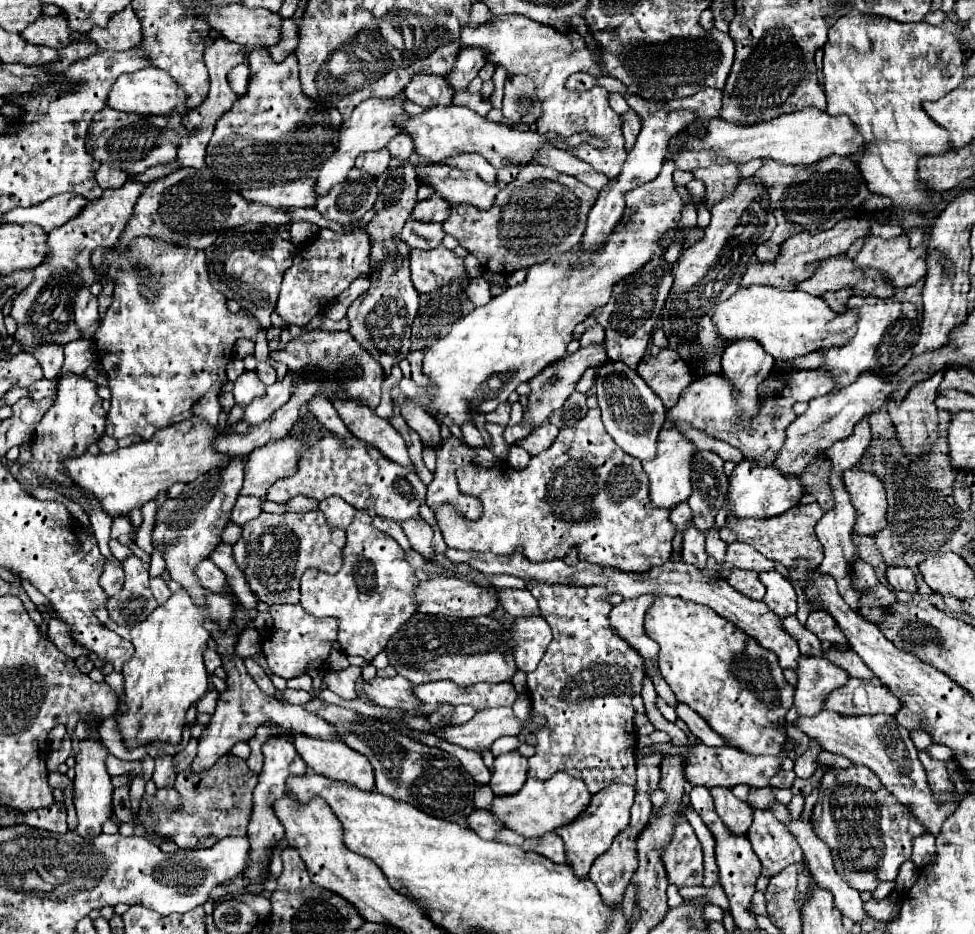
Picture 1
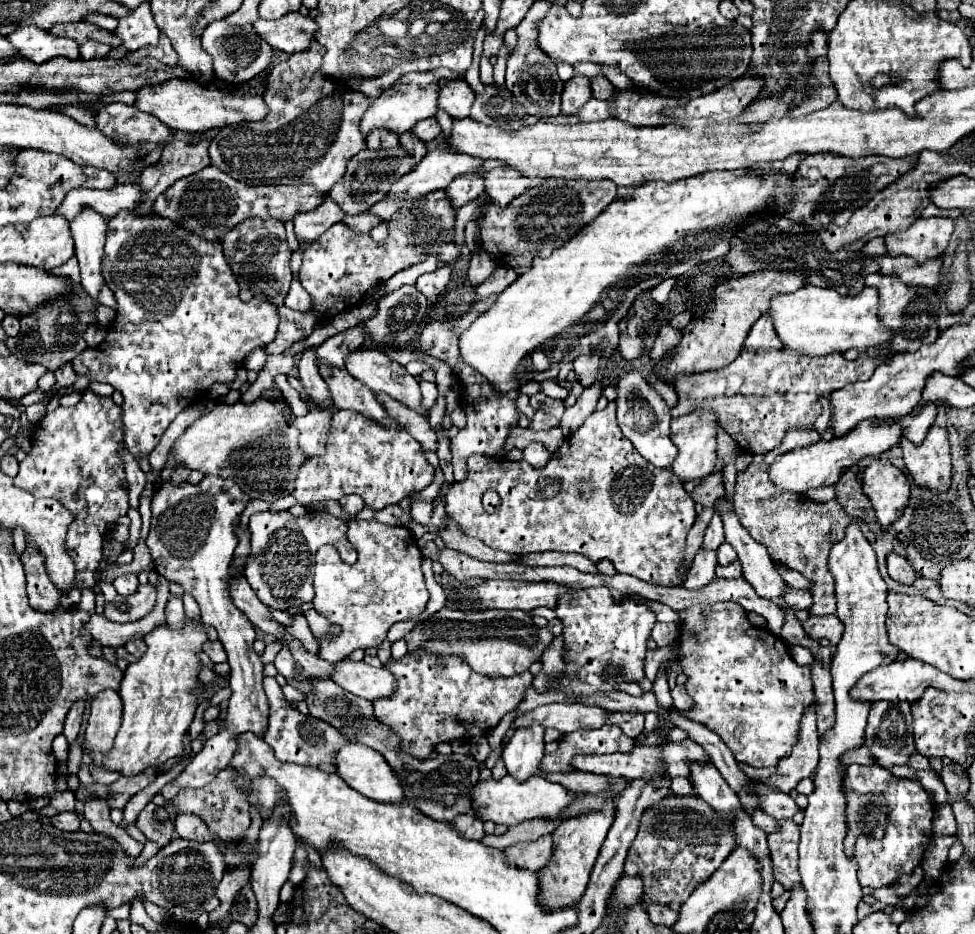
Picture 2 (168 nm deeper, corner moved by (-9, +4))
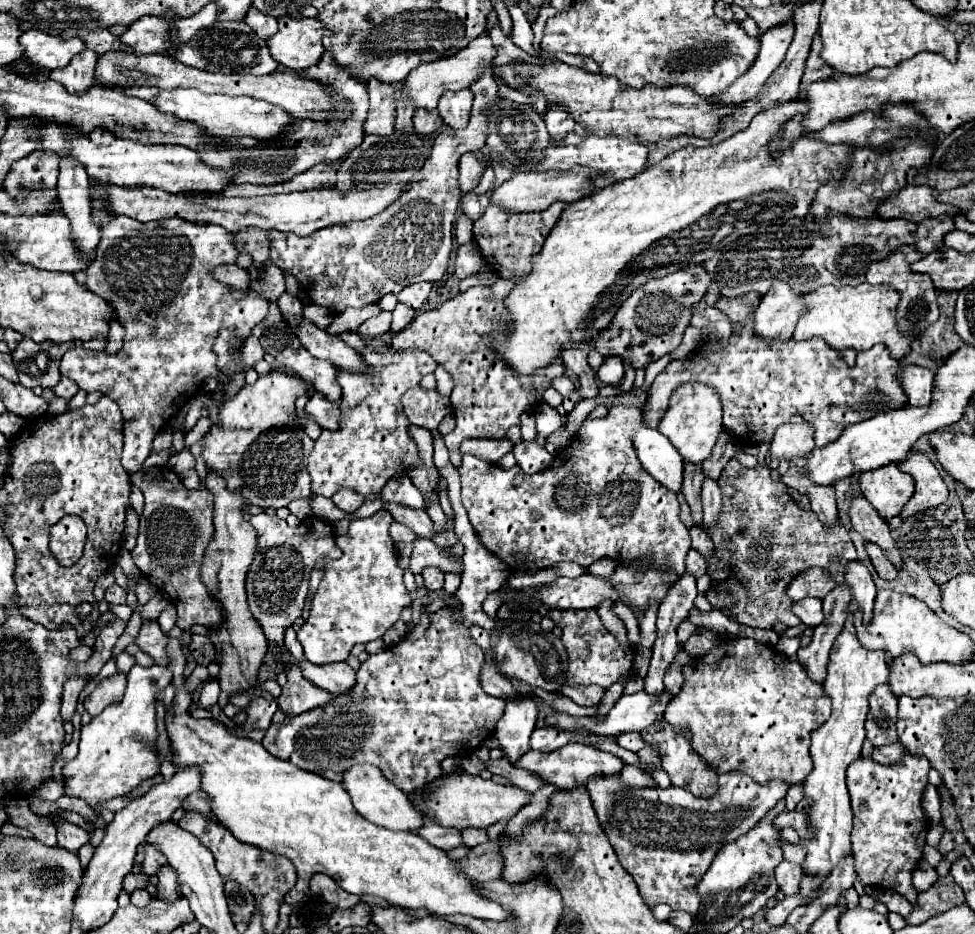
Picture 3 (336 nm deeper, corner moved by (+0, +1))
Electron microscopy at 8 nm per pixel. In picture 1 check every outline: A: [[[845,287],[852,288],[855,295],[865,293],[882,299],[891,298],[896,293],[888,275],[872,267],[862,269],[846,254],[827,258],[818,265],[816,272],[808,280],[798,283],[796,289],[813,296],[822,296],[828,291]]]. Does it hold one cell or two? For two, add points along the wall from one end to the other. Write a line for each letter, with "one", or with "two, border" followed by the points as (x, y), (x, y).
A: one

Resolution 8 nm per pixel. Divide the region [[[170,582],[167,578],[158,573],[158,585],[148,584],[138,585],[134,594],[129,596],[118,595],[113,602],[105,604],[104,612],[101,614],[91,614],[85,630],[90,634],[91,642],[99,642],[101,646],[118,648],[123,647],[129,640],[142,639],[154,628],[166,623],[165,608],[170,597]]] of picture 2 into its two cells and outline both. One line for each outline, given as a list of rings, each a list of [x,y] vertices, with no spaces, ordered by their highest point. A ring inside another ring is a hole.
[[[158,573],[156,606],[150,611],[150,614],[137,622],[119,624],[119,622],[110,621],[103,613],[91,614],[85,625],[85,630],[90,634],[91,642],[99,642],[103,647],[123,647],[129,640],[142,639],[143,635],[165,624],[166,603],[171,595],[169,585],[168,579]]]
[[[148,584],[138,585],[134,594],[129,596],[118,595],[113,602],[105,604],[104,612],[106,618],[119,624],[137,622],[150,614],[157,602],[157,586]]]

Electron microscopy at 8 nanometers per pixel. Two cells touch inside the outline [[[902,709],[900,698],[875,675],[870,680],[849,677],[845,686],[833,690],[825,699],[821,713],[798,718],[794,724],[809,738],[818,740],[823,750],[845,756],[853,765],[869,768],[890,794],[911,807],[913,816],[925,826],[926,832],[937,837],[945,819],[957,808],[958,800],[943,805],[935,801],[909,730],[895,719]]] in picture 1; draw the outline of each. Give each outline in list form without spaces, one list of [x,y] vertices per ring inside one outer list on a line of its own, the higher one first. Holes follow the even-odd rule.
[[[874,675],[870,680],[849,677],[845,686],[833,690],[825,699],[824,709],[844,716],[897,715],[903,703]]]
[[[823,709],[816,716],[798,718],[794,724],[809,738],[818,740],[823,750],[845,756],[853,765],[869,768],[890,794],[896,796],[901,804],[911,807],[913,816],[919,819],[926,832],[933,836],[937,837],[941,833],[945,819],[957,808],[958,800],[943,805],[935,801],[909,730],[897,722],[895,715],[844,716]]]

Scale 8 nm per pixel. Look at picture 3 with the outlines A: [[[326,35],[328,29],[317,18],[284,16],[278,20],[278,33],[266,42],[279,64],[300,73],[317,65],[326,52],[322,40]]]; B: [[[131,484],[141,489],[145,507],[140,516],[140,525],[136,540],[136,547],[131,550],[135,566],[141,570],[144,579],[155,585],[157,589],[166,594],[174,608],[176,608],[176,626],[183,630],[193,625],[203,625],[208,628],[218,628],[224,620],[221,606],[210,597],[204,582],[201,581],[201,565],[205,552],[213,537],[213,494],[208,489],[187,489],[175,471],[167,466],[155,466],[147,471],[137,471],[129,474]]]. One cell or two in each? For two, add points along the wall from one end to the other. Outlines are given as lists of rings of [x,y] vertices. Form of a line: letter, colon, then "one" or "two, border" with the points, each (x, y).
A: one
B: one

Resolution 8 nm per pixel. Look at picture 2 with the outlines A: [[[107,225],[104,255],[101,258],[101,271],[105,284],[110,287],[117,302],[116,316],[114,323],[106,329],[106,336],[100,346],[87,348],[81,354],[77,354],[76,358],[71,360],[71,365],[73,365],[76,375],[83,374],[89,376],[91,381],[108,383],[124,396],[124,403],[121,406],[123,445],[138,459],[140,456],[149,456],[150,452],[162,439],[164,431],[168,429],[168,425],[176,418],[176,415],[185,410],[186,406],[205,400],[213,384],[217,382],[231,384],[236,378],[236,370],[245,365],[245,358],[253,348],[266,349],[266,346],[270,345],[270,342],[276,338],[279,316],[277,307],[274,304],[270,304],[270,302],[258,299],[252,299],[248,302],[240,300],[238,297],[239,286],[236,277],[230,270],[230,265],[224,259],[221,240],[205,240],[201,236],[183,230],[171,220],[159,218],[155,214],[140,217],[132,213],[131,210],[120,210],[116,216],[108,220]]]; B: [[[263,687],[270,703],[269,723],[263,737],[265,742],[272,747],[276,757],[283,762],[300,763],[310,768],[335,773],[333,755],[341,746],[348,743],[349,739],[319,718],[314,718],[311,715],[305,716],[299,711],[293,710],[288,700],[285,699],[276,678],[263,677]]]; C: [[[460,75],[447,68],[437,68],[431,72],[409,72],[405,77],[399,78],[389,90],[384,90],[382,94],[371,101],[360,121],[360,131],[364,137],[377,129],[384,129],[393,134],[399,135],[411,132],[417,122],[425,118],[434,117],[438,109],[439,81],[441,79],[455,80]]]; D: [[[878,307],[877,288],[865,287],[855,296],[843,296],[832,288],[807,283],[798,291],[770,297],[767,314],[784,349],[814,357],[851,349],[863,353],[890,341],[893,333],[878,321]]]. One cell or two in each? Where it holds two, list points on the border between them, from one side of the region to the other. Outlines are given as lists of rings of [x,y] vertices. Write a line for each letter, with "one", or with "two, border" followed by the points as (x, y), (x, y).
A: one
B: one
C: one
D: one

